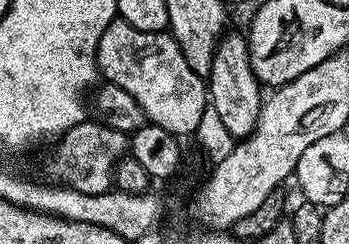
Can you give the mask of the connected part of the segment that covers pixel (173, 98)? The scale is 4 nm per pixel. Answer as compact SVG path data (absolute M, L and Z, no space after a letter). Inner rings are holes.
M113 21L108 28L104 30L102 37L100 38L100 44L96 50L96 66L99 74L103 76L107 82L113 83L114 85L122 85L122 89L126 89L126 93L130 93L134 97L134 101L138 101L138 105L142 105L142 109L144 110L144 114L149 124L166 129L171 135L177 137L185 137L184 135L188 135L188 137L195 136L199 121L202 119L203 111L210 106L208 89L205 80L201 75L194 73L194 69L190 69L190 65L184 56L184 50L177 45L171 34L165 33L164 31L139 31L126 22Z

